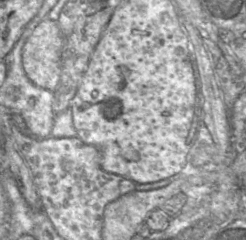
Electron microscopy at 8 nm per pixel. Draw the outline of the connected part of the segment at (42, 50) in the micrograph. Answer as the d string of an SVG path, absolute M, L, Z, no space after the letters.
M43 19L22 48L25 74L38 87L54 91L61 76L61 55L64 39L58 23Z

